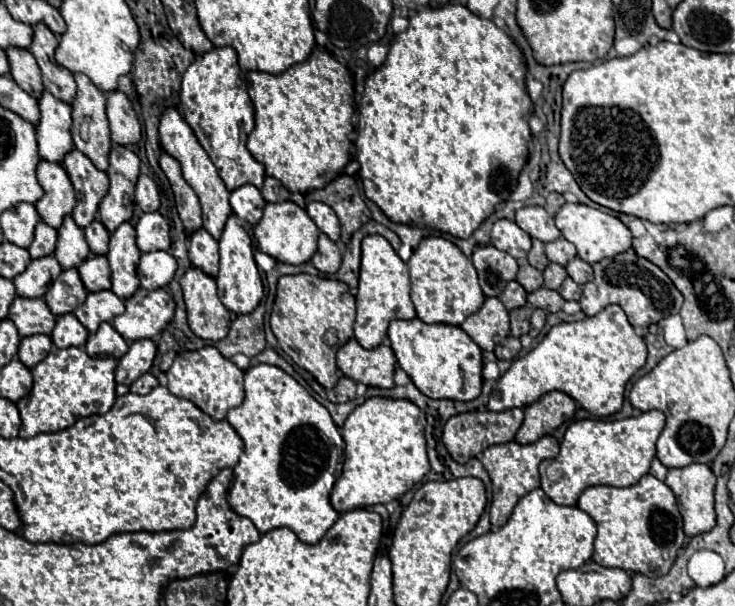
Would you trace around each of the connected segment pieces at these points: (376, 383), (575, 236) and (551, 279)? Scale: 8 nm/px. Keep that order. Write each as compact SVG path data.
M349 340L337 352L337 366L339 370L365 386L373 388L393 388L393 372L395 372L397 358L393 350L385 344L365 350L359 346L357 340Z
M563 204L555 216L555 226L561 230L561 236L565 240L575 244L577 256L587 264L595 264L603 258L613 258L615 254L627 252L633 240L629 228L619 218L585 204Z
M549 264L543 272L545 276L545 288L549 290L559 290L559 286L563 284L563 280L567 278L567 270L559 264Z

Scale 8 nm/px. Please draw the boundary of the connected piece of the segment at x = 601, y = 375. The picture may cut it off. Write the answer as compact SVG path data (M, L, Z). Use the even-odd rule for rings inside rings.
M613 304L581 322L557 324L539 342L537 348L515 358L511 368L491 390L487 410L501 412L509 408L527 408L547 392L559 390L579 402L593 416L611 416L621 410L625 384L643 368L647 348L629 324L621 306Z

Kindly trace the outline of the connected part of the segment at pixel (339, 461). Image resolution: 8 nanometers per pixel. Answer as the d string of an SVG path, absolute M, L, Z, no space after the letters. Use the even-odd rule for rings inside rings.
M259 364L245 372L245 400L241 406L229 410L227 422L245 442L245 450L233 468L233 486L227 498L231 510L249 518L261 534L285 526L293 530L301 542L317 544L339 518L329 504L329 492L341 476L343 466L343 438L327 408L281 368Z

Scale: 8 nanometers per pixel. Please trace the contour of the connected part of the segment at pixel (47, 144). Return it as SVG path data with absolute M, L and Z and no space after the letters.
M43 90L39 98L39 110L41 120L35 128L37 132L37 144L39 144L39 156L49 162L63 160L65 152L73 148L71 140L71 104L55 98L51 92Z

